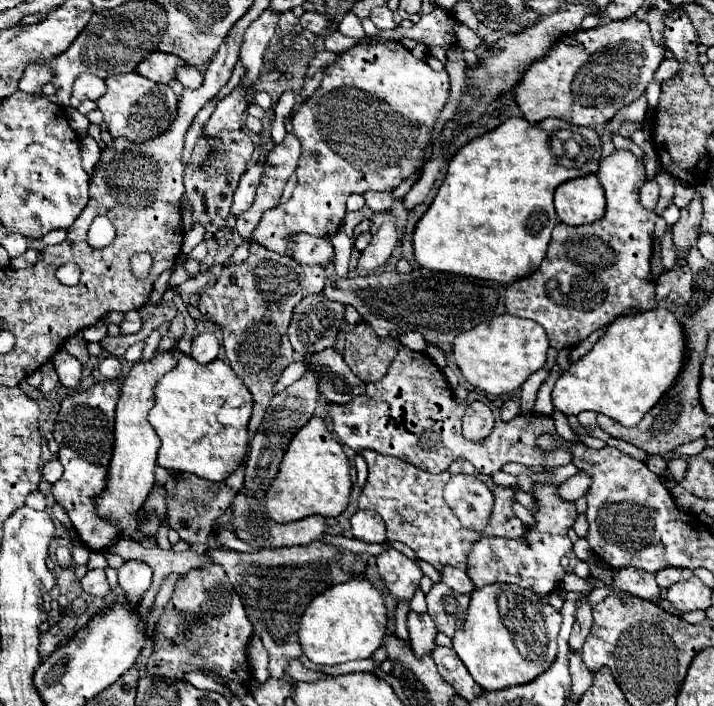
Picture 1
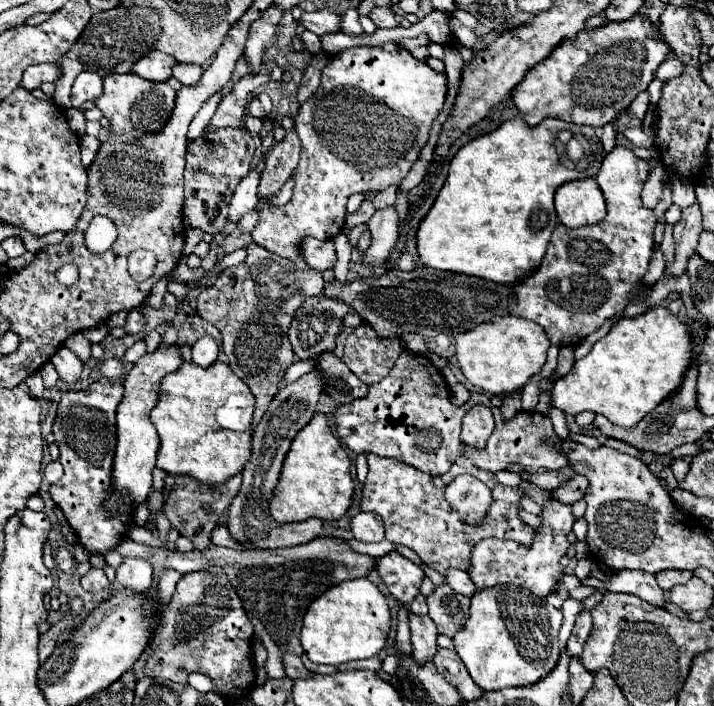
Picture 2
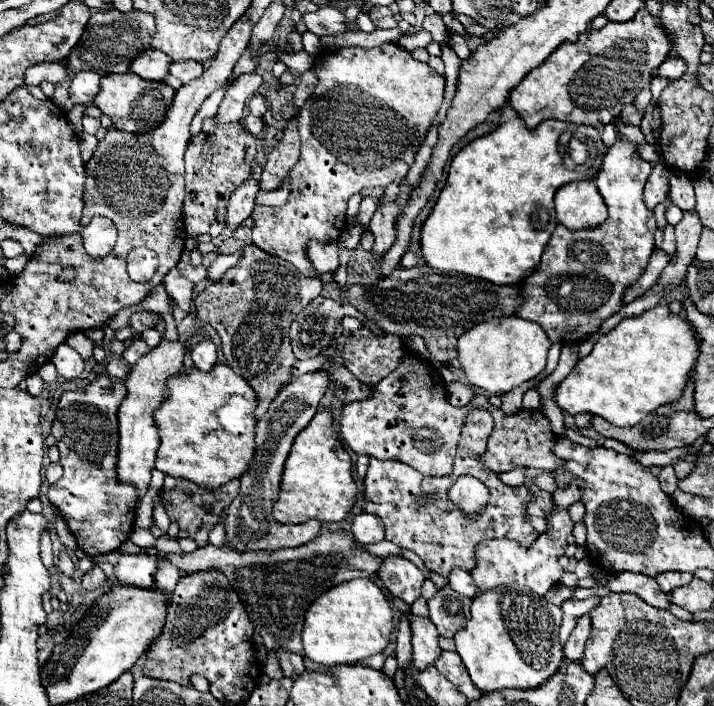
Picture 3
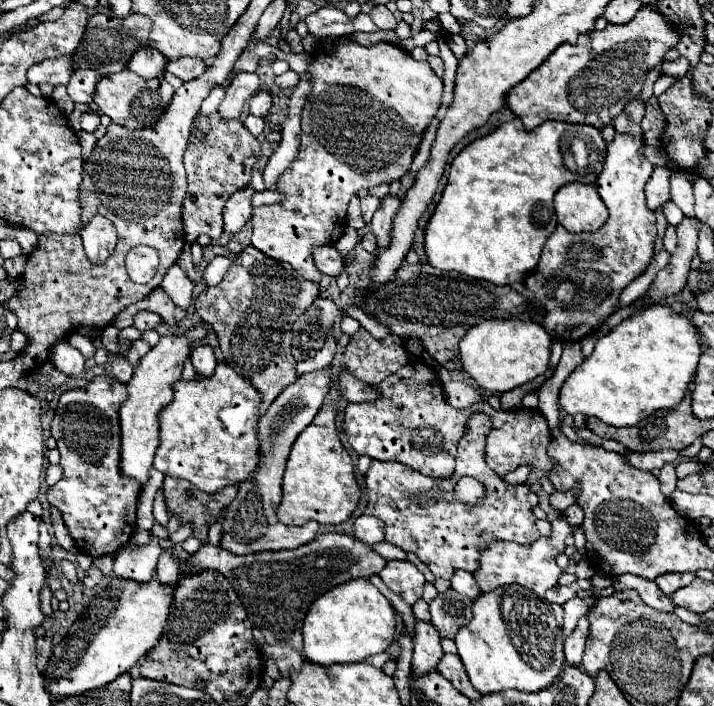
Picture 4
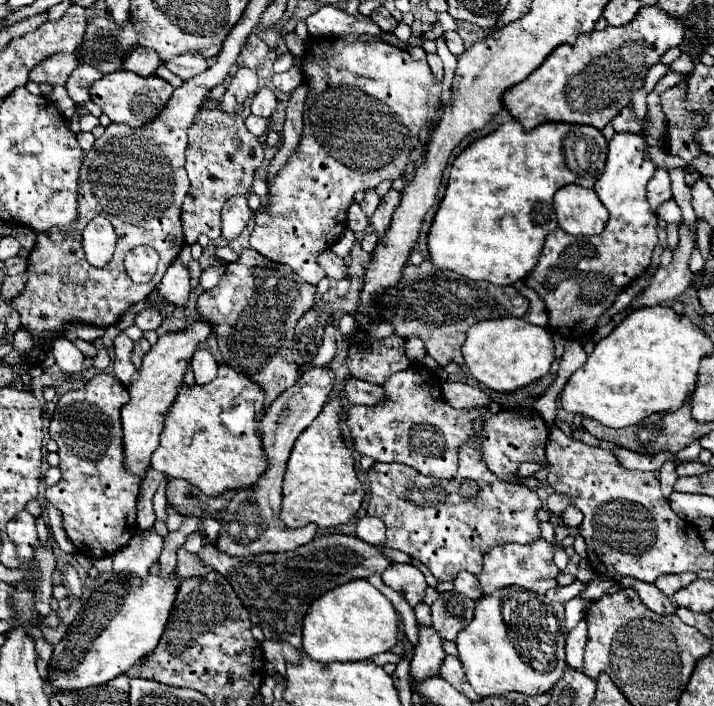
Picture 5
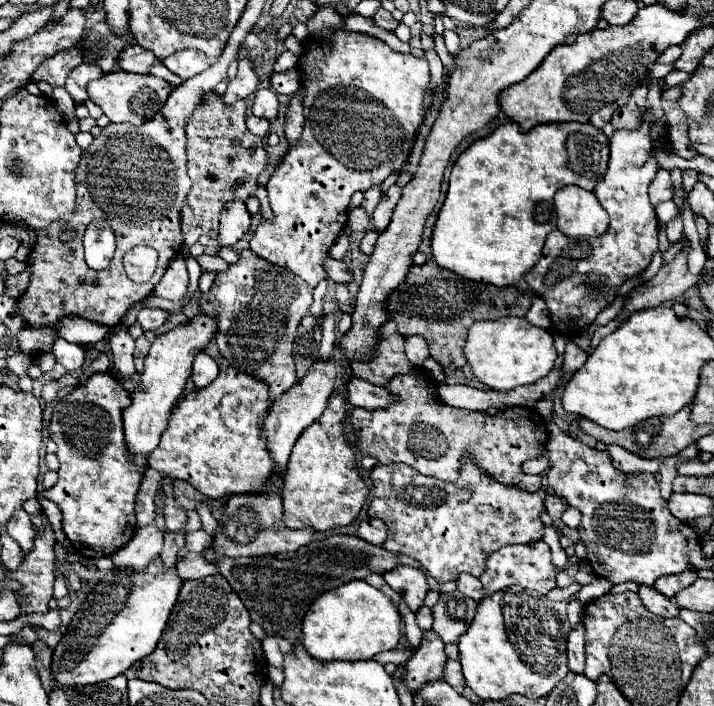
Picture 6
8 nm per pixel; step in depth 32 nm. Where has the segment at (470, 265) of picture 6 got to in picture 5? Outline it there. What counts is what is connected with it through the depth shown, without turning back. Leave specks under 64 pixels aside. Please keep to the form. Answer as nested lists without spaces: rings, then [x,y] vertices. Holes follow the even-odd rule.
[[[516,120],[502,124],[492,134],[470,144],[452,164],[448,188],[436,218],[428,234],[430,260],[442,270],[454,270],[470,280],[486,280],[496,286],[510,286],[532,272],[536,266],[546,236],[556,230],[556,212],[552,206],[552,196],[560,186],[578,184],[592,188],[604,172],[608,156],[608,142],[598,128],[574,126],[564,122],[546,122],[530,132],[524,132]],[[570,132],[588,132],[588,168],[574,172],[566,164],[564,138]]]

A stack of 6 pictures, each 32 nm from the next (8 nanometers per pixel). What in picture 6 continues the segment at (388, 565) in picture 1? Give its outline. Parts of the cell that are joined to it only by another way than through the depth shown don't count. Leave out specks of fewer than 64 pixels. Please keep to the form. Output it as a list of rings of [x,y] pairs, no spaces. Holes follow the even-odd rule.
[[[398,566],[392,572],[386,572],[384,580],[390,584],[392,590],[396,590],[402,596],[402,600],[414,614],[422,608],[430,588],[426,576],[420,570],[410,566]]]

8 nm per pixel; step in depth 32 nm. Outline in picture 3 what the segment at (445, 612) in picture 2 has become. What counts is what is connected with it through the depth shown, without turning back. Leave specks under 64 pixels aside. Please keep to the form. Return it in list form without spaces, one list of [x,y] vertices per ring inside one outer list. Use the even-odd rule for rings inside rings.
[[[452,588],[438,590],[438,594],[428,602],[430,608],[430,620],[438,628],[440,636],[454,638],[454,634],[464,628],[470,616],[470,604],[472,600],[466,596],[460,596]]]

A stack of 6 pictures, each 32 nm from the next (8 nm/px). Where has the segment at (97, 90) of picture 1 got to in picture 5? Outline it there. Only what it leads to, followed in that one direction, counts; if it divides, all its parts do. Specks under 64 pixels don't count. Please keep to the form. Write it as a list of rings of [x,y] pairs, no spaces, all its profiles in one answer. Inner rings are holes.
[[[80,64],[70,76],[68,76],[68,82],[66,82],[66,90],[70,94],[70,98],[76,102],[76,104],[86,104],[90,100],[90,92],[88,92],[88,86],[100,78],[100,72],[88,64]]]

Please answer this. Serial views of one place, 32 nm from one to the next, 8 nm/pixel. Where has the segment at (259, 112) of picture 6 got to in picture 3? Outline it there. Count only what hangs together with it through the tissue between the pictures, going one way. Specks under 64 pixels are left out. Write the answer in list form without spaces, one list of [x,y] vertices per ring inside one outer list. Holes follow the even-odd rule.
[[[256,94],[256,96],[250,100],[248,108],[250,108],[250,114],[254,114],[254,116],[264,116],[264,114],[266,114],[266,98],[264,98],[262,94]]]

